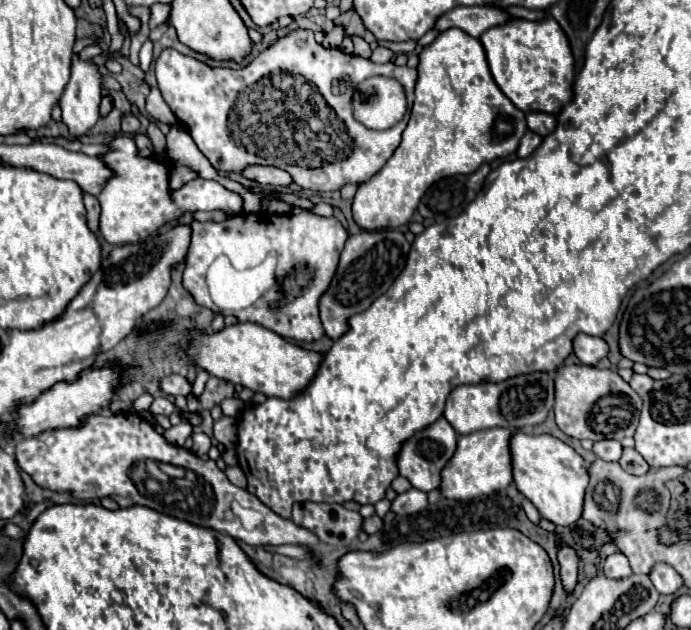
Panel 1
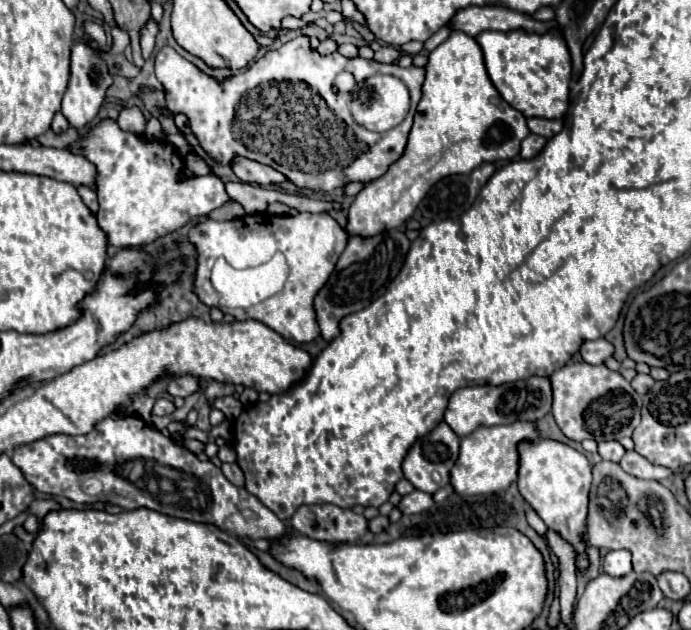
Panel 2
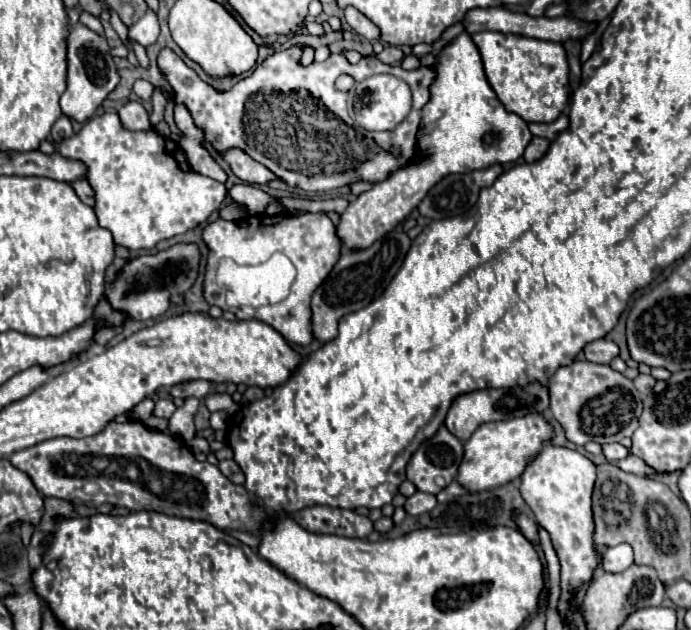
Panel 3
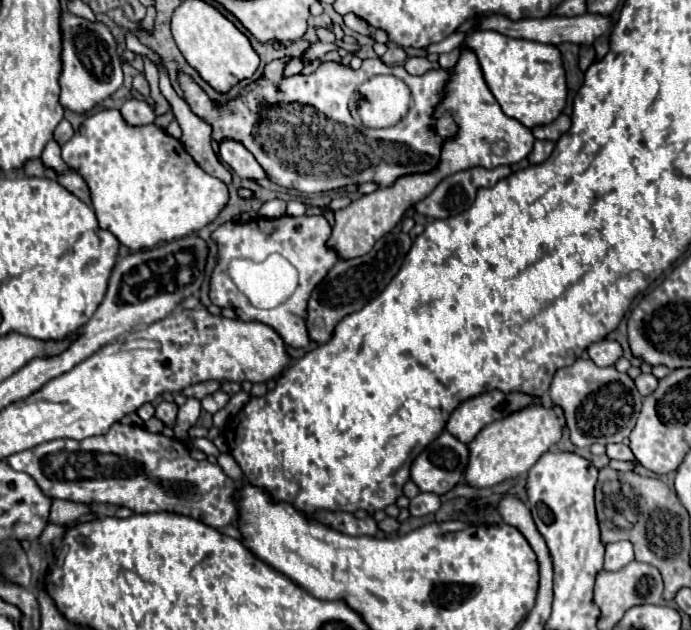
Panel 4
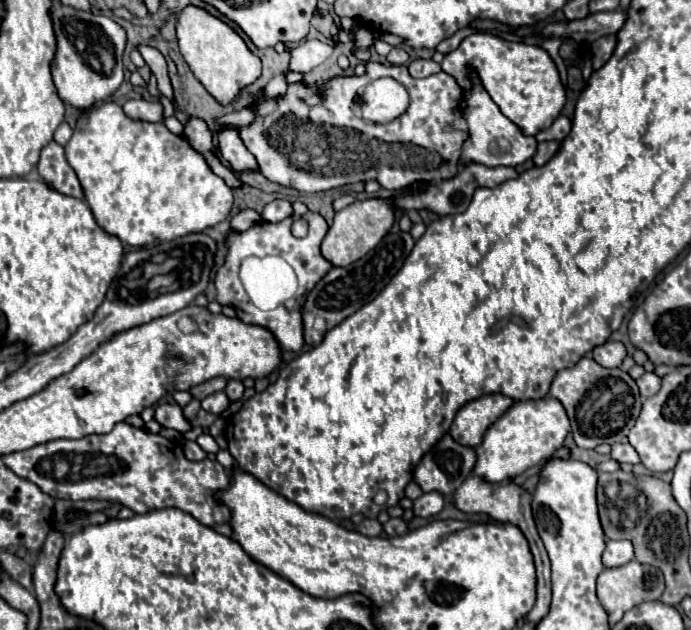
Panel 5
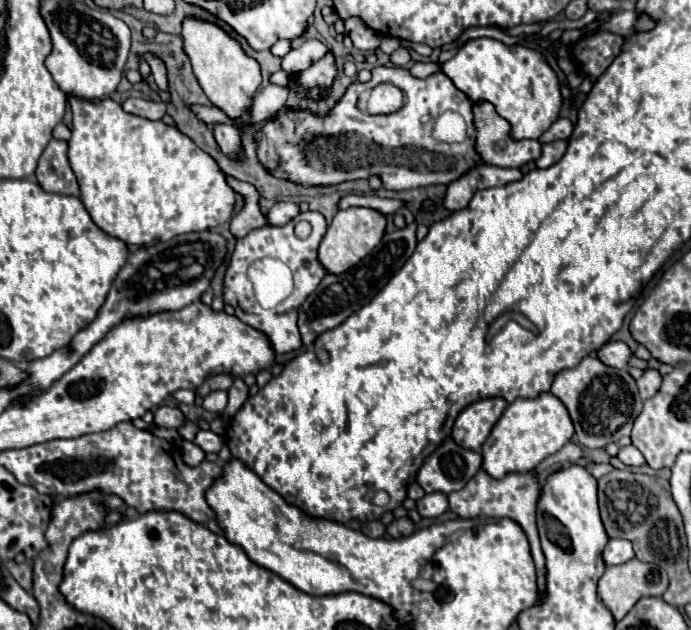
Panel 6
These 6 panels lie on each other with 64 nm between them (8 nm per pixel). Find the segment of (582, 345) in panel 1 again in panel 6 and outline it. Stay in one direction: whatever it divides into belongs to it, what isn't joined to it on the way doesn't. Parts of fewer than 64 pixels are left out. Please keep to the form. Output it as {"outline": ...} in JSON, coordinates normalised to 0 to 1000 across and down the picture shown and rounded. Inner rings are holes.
{"outline":[[[877,543],[865,559],[863,559],[865,571],[877,581],[886,581],[886,584],[906,584],[909,581],[909,571],[915,565],[912,552],[903,546],[903,543]]]}

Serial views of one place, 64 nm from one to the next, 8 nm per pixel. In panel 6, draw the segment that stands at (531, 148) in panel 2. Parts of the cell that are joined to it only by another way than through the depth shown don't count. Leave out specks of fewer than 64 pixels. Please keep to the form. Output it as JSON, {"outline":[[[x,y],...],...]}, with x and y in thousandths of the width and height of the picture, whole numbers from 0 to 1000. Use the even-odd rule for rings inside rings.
{"outline":[[[819,222],[784,229],[784,244],[781,244],[781,251],[776,254],[776,263],[779,263],[779,267],[793,267],[793,263],[799,263],[799,257],[808,257],[808,254],[816,248],[819,232],[822,232]]]}

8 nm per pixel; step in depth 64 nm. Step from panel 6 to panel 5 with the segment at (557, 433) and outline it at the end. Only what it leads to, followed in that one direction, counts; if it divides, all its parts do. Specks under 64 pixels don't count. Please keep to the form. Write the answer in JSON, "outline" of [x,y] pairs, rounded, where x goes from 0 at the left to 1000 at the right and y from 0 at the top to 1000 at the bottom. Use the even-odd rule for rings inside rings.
{"outline":[[[781,632],[781,635],[758,635],[747,638],[729,660],[724,660],[700,689],[689,717],[689,737],[683,752],[698,759],[700,765],[721,768],[735,759],[744,759],[764,743],[781,737],[796,727],[816,702],[825,686],[825,670],[819,651],[805,632]]]}

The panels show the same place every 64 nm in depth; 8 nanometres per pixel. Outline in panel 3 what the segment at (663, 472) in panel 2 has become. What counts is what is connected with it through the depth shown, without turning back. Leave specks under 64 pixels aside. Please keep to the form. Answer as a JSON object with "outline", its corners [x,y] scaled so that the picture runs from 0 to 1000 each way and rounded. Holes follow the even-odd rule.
{"outline":[[[909,721],[903,730],[897,730],[894,743],[900,743],[903,749],[912,749],[912,752],[920,752],[920,756],[946,756],[946,752],[952,752],[929,727],[923,727],[918,721]]]}

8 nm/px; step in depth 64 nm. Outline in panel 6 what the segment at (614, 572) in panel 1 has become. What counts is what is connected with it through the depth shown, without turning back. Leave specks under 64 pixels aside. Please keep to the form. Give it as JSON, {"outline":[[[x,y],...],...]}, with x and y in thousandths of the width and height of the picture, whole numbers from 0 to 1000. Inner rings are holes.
{"outline":[[[889,854],[889,857],[880,857],[877,870],[874,870],[874,879],[871,879],[877,898],[889,898],[889,895],[903,895],[909,889],[918,886],[918,873],[915,873],[915,863],[909,857],[900,857],[900,854]]]}

